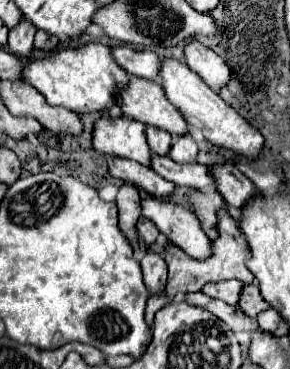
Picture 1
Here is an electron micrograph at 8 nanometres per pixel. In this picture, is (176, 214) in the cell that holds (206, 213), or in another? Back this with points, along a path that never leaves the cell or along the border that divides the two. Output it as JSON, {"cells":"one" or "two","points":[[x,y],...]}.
{"cells":"two","points":[[189,207],[196,215],[196,218],[199,219],[205,235],[212,242]]}

